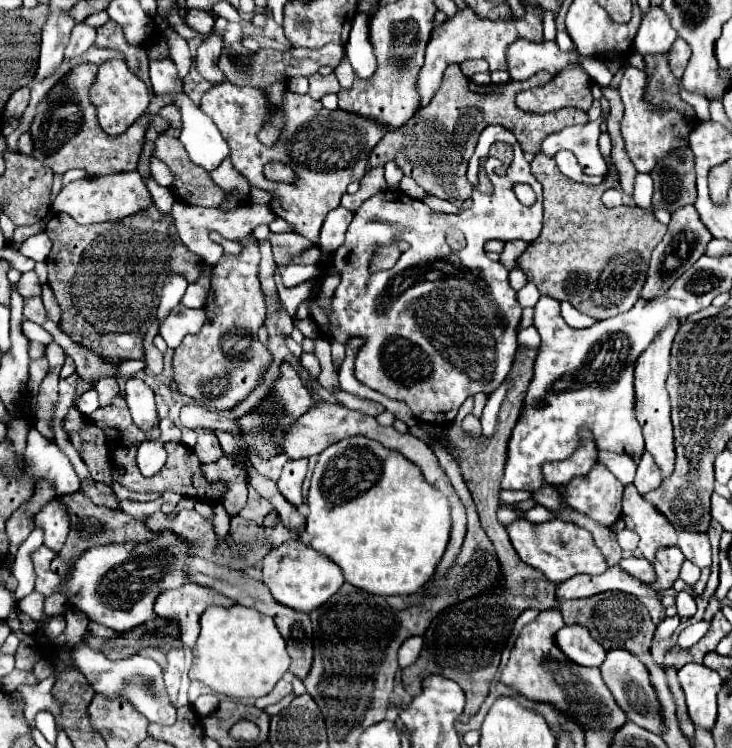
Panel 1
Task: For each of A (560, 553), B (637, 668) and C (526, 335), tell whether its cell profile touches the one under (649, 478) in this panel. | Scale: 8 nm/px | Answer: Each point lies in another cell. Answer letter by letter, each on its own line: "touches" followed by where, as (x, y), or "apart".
A: apart
B: apart
C: apart

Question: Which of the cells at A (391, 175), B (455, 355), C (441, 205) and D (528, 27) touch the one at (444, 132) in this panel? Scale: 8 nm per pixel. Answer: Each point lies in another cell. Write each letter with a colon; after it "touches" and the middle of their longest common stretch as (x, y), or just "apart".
A: touches (397, 165)
B: touches (477, 142)
C: touches (449, 199)
D: touches (440, 84)

